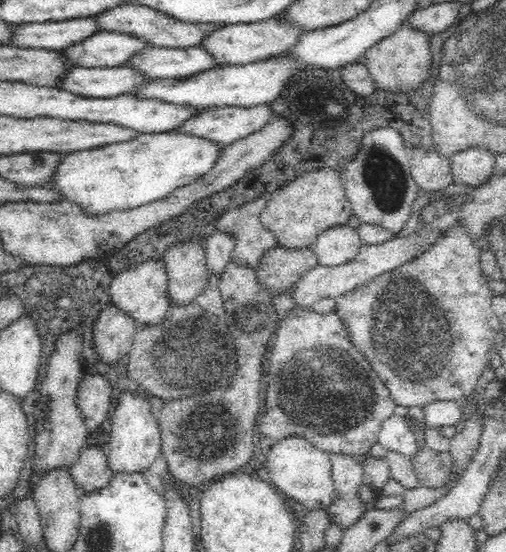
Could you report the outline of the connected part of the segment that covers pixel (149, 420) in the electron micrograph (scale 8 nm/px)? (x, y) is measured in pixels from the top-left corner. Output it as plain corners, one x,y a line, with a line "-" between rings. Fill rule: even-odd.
128,393
120,397
115,415
112,419
112,428
109,441
101,446
107,456
107,466
113,475
118,473
141,473
149,469
155,458
161,455
161,438
157,417
153,415
151,402
140,395

